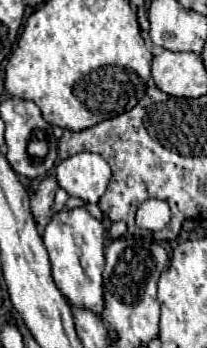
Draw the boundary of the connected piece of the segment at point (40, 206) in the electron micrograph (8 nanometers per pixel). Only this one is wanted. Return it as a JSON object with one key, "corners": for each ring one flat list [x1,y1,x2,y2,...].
{"corners":[[49,174,39,186,37,186,37,194,31,198,31,214,37,222,37,226,47,226,47,222,51,220,53,212,51,212,51,206,53,206,53,196,55,196,55,190,57,190,57,180,53,174]]}

